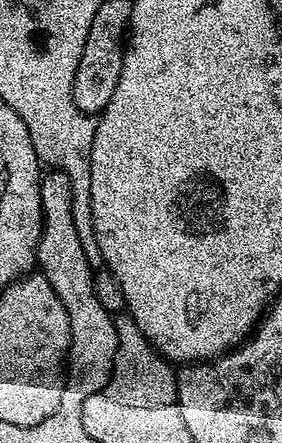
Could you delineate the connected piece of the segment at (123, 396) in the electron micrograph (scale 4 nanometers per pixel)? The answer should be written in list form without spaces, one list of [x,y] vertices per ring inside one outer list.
[[[126,312],[115,316],[118,350],[110,378],[104,388],[107,398],[128,407],[160,407],[177,402],[176,382],[178,375],[174,367],[160,356],[140,332],[133,318]]]

